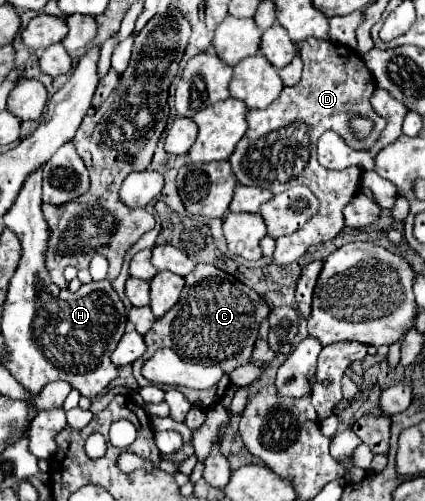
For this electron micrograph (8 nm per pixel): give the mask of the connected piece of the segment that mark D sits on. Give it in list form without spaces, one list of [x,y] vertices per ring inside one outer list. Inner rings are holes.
[[[309,37],[307,41],[301,43],[299,57],[303,59],[301,81],[293,87],[285,87],[269,107],[247,113],[249,131],[229,157],[233,173],[241,185],[263,187],[271,189],[273,193],[281,193],[291,185],[307,185],[321,203],[315,219],[311,219],[303,229],[277,239],[277,247],[273,253],[273,261],[277,265],[293,263],[311,245],[335,239],[345,227],[343,209],[361,191],[361,173],[363,173],[361,167],[329,171],[319,165],[317,161],[319,137],[325,131],[335,131],[345,139],[345,143],[351,149],[359,151],[363,143],[367,143],[369,145],[367,149],[371,149],[373,143],[379,139],[379,133],[387,125],[387,121],[383,121],[383,117],[379,117],[369,103],[369,97],[375,91],[375,81],[367,71],[367,67],[363,65],[363,59],[359,57],[357,51]],[[355,113],[363,113],[375,123],[375,129],[371,137],[367,137],[367,141],[355,141],[355,137],[351,137],[351,131],[347,129],[347,121]]]

